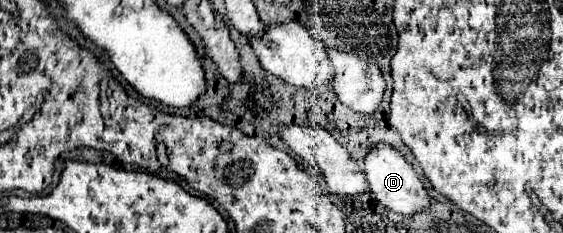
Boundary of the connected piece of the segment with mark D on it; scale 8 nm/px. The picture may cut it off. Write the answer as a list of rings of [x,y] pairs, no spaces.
[[[375,143],[369,147],[369,151],[361,157],[361,169],[367,177],[369,183],[369,191],[375,195],[375,199],[393,209],[395,213],[401,215],[413,215],[417,211],[423,211],[429,205],[429,195],[421,183],[421,179],[417,177],[415,169],[411,167],[411,163],[389,143]]]

